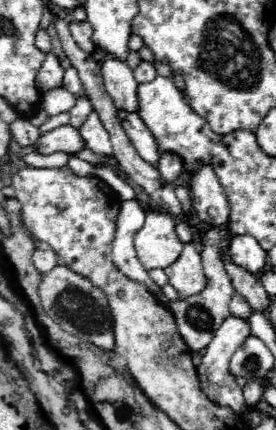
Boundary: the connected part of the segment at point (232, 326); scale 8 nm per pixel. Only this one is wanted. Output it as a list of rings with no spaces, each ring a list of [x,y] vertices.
[[[229,315],[221,327],[217,329],[213,341],[207,345],[205,349],[205,355],[203,355],[203,361],[201,365],[197,367],[197,373],[199,373],[199,381],[201,381],[201,389],[207,393],[207,397],[211,401],[215,401],[217,405],[225,405],[225,407],[231,407],[235,413],[245,413],[249,407],[245,405],[243,401],[243,393],[241,393],[241,387],[235,383],[233,375],[229,373],[229,359],[231,355],[235,353],[235,349],[239,345],[243,345],[243,341],[251,335],[251,323],[243,317],[235,317],[235,315]]]

